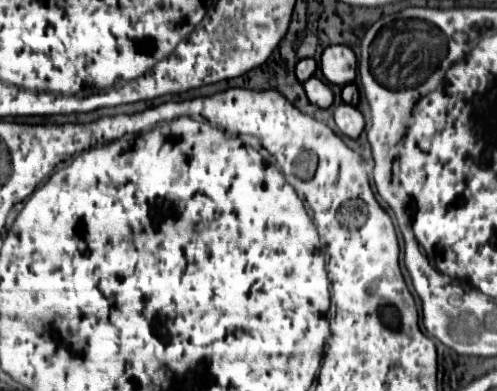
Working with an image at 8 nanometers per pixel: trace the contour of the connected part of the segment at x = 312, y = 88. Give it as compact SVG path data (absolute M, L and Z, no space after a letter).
M312 76L304 82L304 90L306 90L308 100L314 106L318 106L318 108L330 108L332 106L332 90L322 80L318 80L316 76Z

